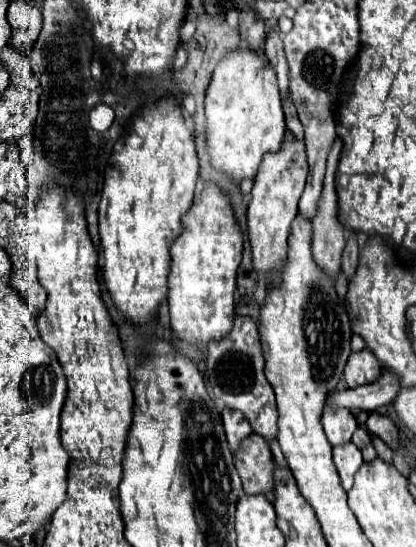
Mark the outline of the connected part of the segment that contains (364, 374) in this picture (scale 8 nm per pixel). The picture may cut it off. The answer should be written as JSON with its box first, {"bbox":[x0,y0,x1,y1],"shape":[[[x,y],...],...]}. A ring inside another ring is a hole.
{"bbox":[345,349,381,387],"shape":[[[369,349],[353,353],[345,365],[345,381],[349,387],[375,383],[381,375],[381,365]]]}

